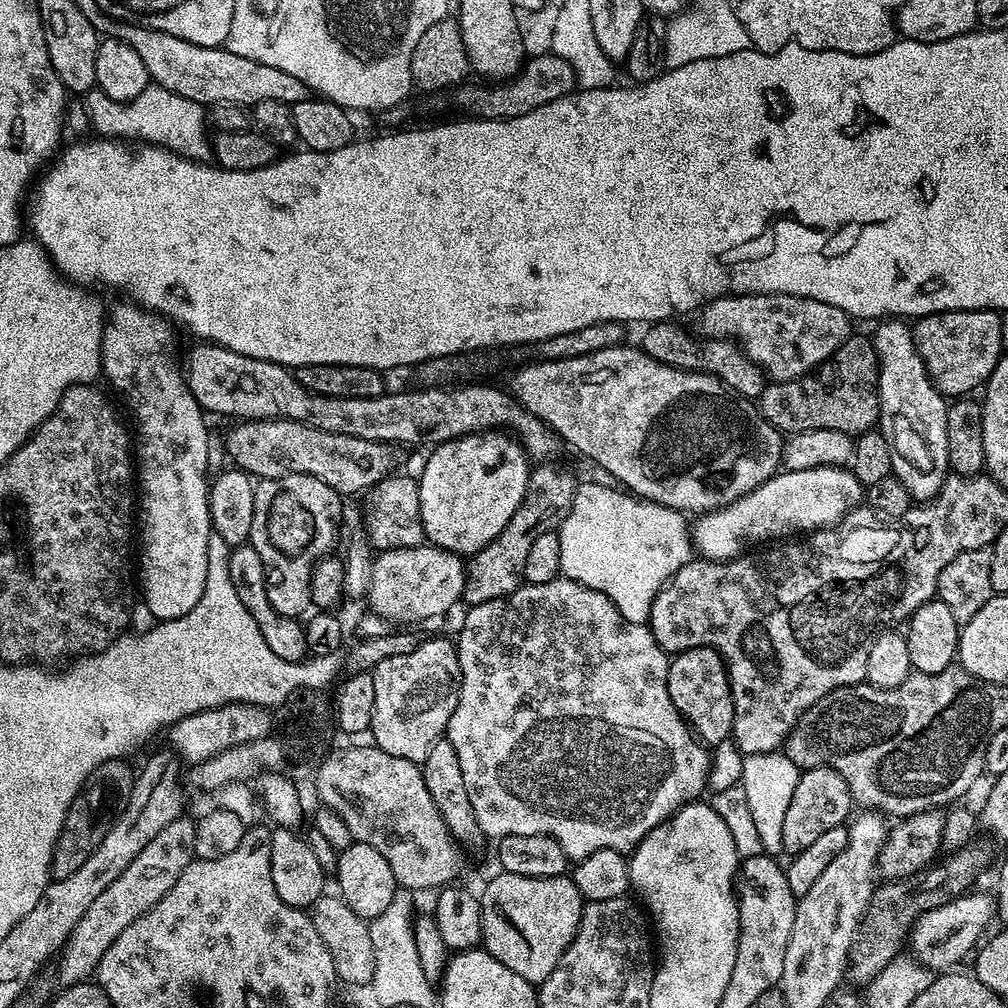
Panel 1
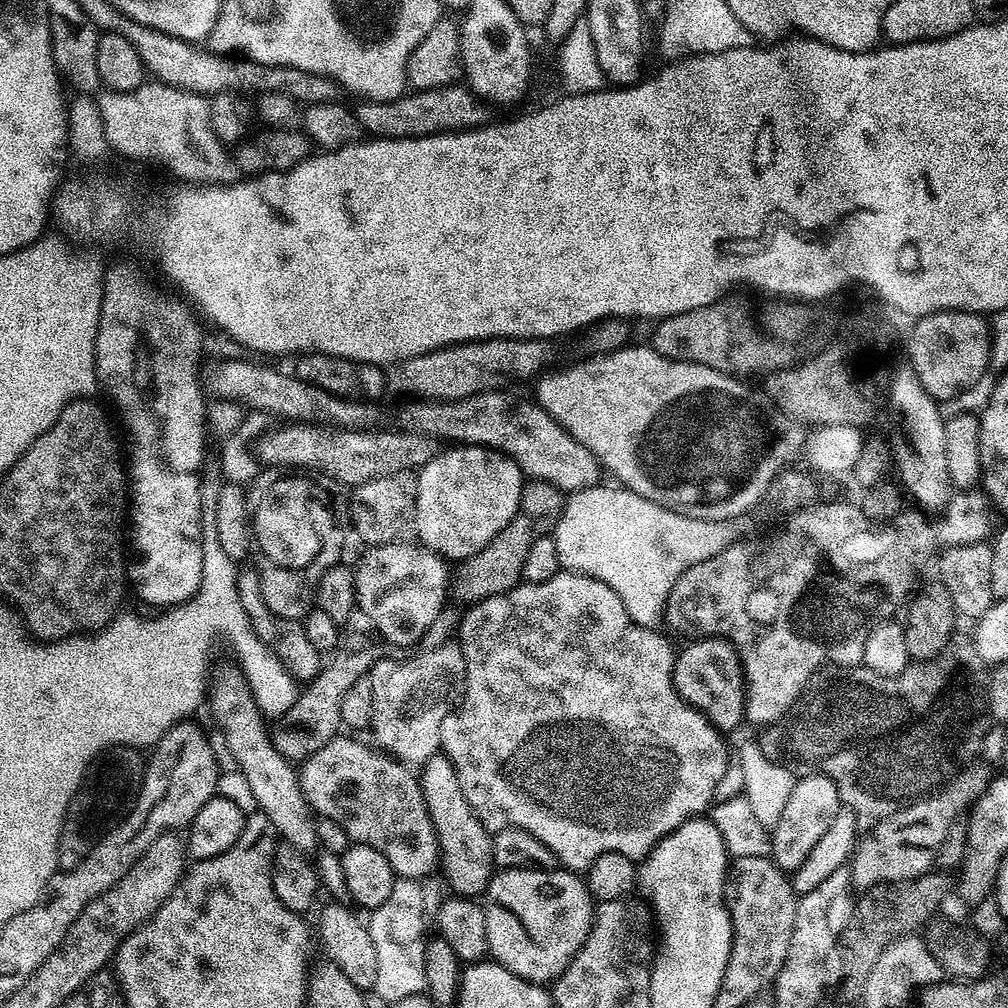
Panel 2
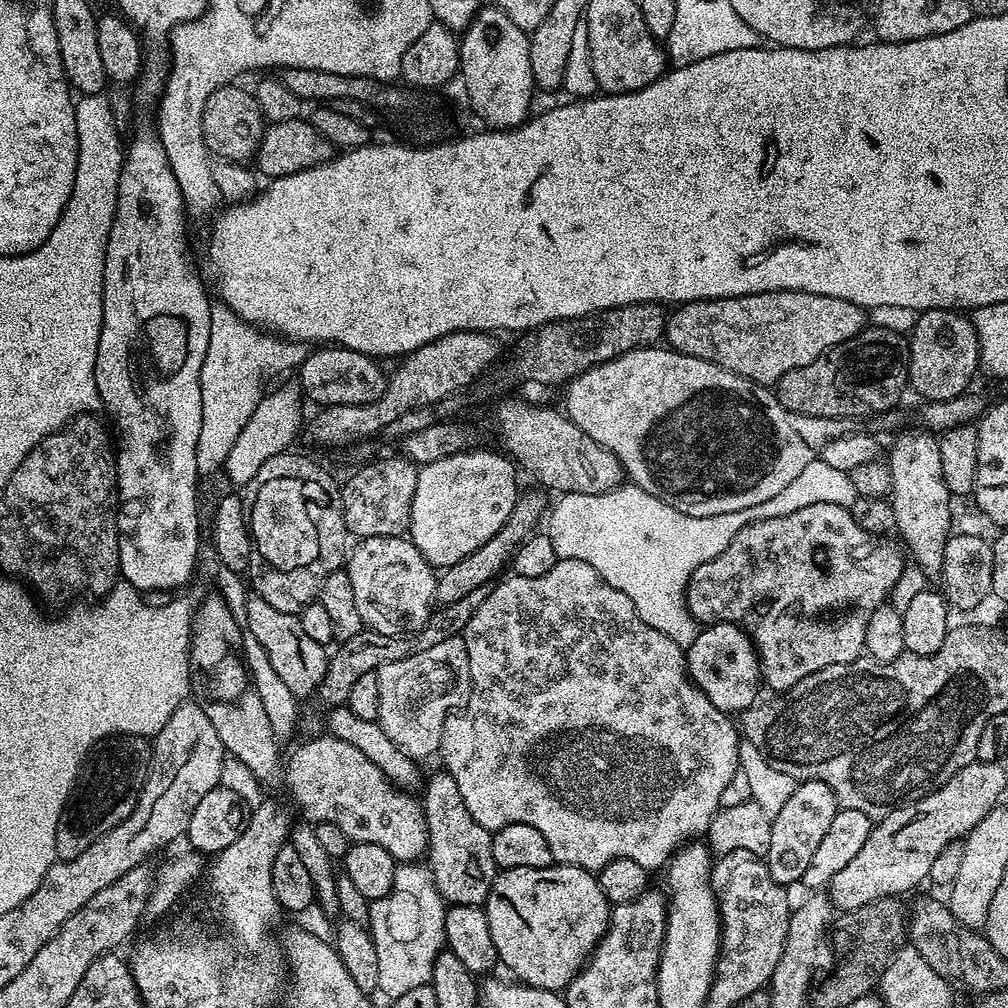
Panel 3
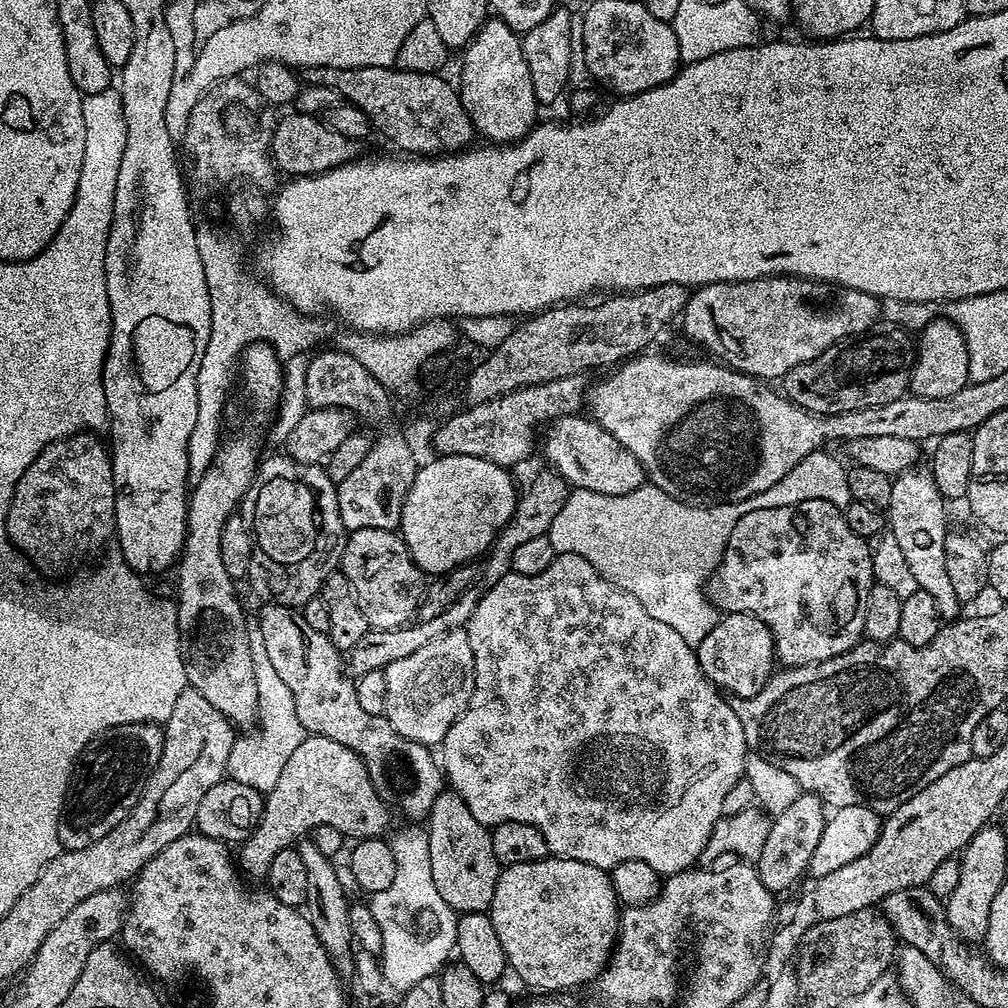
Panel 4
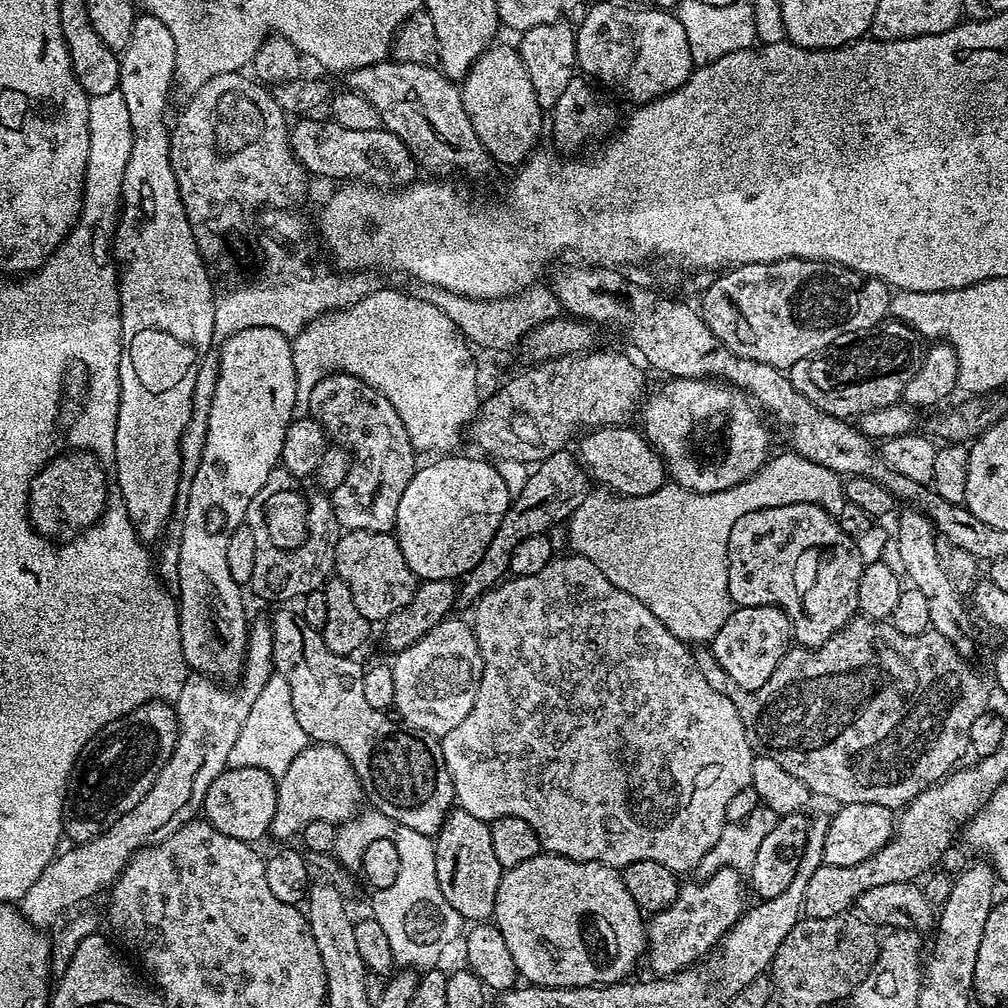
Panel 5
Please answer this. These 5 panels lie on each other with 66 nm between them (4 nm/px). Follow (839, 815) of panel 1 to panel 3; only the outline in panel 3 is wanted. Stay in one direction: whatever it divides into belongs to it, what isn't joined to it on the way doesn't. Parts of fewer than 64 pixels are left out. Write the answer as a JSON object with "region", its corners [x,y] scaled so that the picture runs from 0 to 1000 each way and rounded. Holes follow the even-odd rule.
{"region":[[[814,774],[793,775],[783,795],[765,813],[764,838],[759,847],[758,854],[761,862],[764,863],[764,869],[768,872],[768,875],[785,879],[786,876],[793,876],[797,872],[801,859],[804,859],[805,849],[812,843],[812,838],[815,835],[816,828],[822,823],[823,816],[829,811],[830,805],[829,789],[819,780],[819,776]]]}

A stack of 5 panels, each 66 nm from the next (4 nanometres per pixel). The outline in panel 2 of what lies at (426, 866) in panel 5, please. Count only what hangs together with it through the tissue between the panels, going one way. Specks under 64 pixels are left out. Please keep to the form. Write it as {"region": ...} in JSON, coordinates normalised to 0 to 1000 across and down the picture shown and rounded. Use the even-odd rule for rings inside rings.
{"region":[[[393,872],[387,891],[383,891],[379,899],[368,902],[366,909],[369,910],[363,913],[375,949],[375,974],[371,984],[381,994],[403,990],[407,986],[421,984],[423,980],[421,947],[426,926],[425,913],[421,910],[421,885],[417,880],[414,874]]]}

